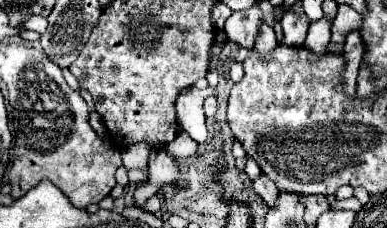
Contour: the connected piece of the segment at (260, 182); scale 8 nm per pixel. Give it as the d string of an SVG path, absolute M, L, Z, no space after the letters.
M260 173L260 177L256 177L256 179L252 179L252 189L262 197L262 201L266 203L266 205L274 205L276 203L276 197L278 197L278 189L276 189L276 185L264 175L264 173Z

